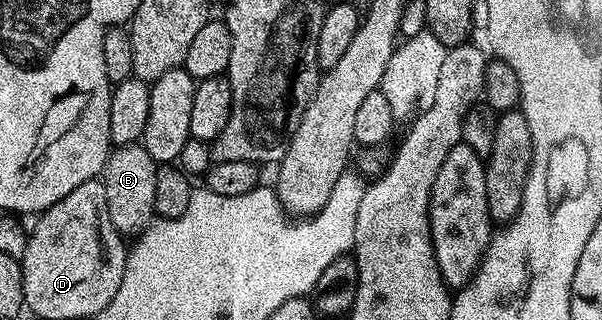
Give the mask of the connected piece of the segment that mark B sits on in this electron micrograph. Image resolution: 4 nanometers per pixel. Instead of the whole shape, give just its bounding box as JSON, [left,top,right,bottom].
[100,143,159,235]

